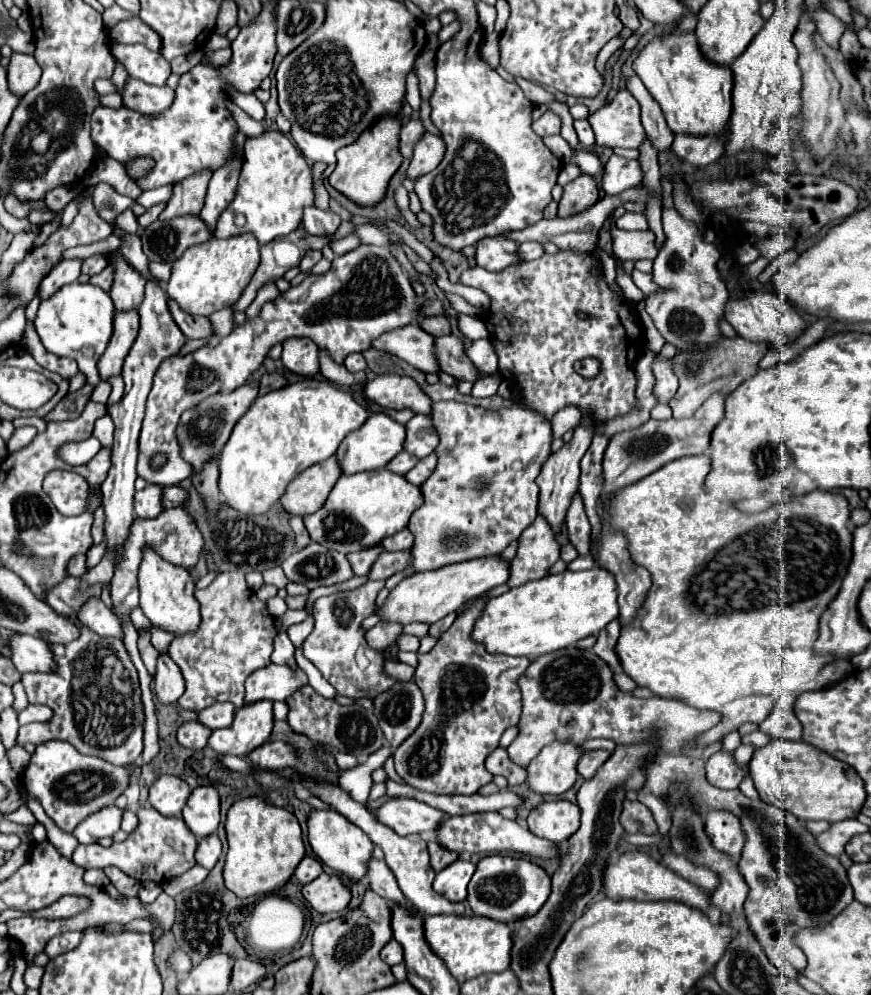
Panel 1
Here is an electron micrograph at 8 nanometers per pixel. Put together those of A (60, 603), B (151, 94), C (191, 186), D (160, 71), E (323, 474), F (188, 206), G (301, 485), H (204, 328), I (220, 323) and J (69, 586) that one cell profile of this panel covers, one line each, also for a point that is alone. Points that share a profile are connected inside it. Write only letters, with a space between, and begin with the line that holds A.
A J
B
C F
D
E G
H
I

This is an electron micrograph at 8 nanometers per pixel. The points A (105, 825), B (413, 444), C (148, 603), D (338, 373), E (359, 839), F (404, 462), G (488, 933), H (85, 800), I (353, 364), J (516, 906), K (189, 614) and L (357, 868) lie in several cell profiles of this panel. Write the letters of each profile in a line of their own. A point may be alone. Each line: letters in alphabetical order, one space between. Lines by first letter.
A
B
C K
D
E L
F
G
H
I
J

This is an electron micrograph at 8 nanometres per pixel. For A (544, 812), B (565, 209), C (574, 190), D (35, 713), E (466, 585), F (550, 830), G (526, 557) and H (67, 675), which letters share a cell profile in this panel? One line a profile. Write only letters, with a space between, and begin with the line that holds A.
A F
B C
D
E
G
H

